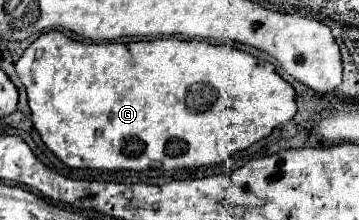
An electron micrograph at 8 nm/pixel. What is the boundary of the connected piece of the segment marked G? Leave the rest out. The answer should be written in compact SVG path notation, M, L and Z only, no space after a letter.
M60 31L42 33L16 63L16 73L26 87L28 105L32 111L34 127L38 129L44 145L68 167L96 169L96 171L146 171L146 169L192 169L224 161L228 155L248 149L256 141L268 137L278 125L290 121L296 113L294 89L284 81L272 63L262 63L246 51L224 43L184 41L184 39L154 39L154 41L130 41L130 43L80 43L66 37Z

